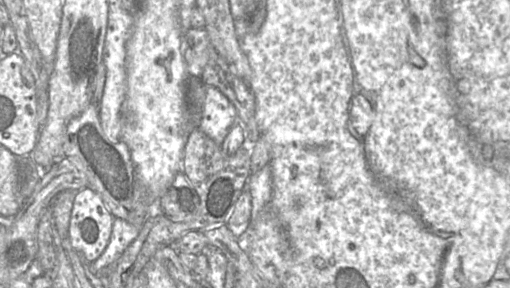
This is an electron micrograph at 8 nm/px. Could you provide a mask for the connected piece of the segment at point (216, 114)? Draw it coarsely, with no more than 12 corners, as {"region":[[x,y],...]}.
{"region":[[207,86],[198,128],[221,145],[237,121],[233,103]]}

